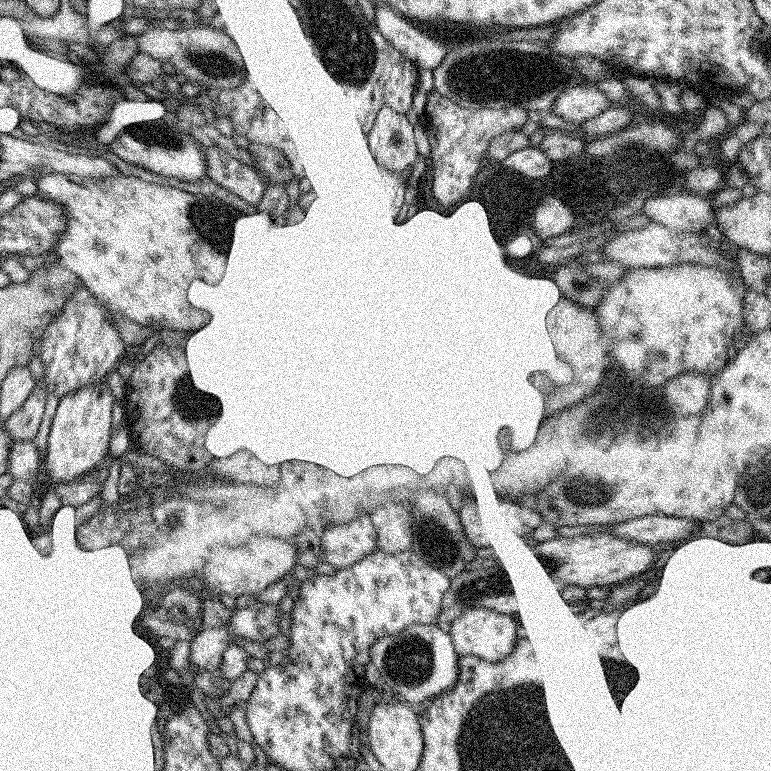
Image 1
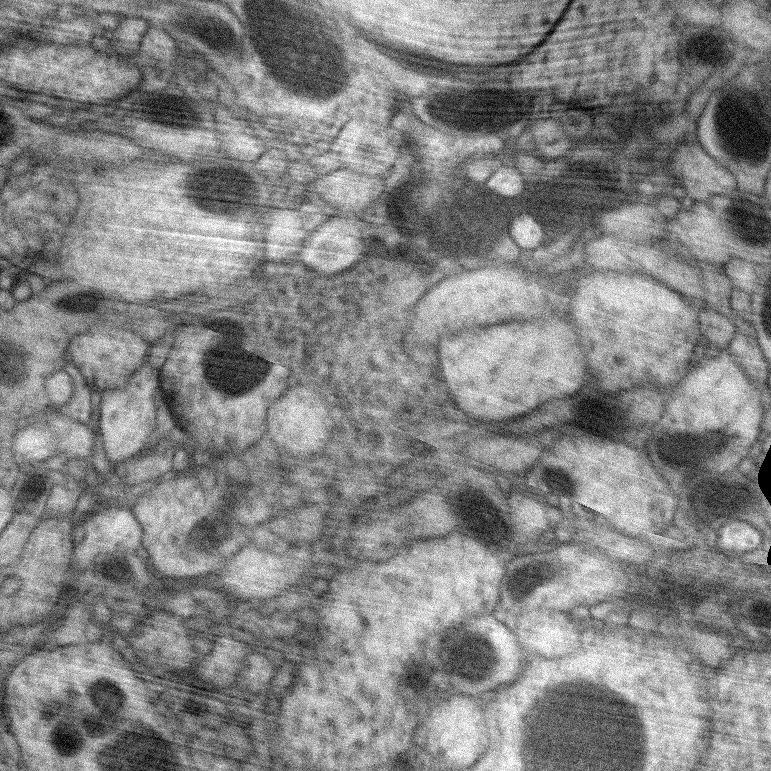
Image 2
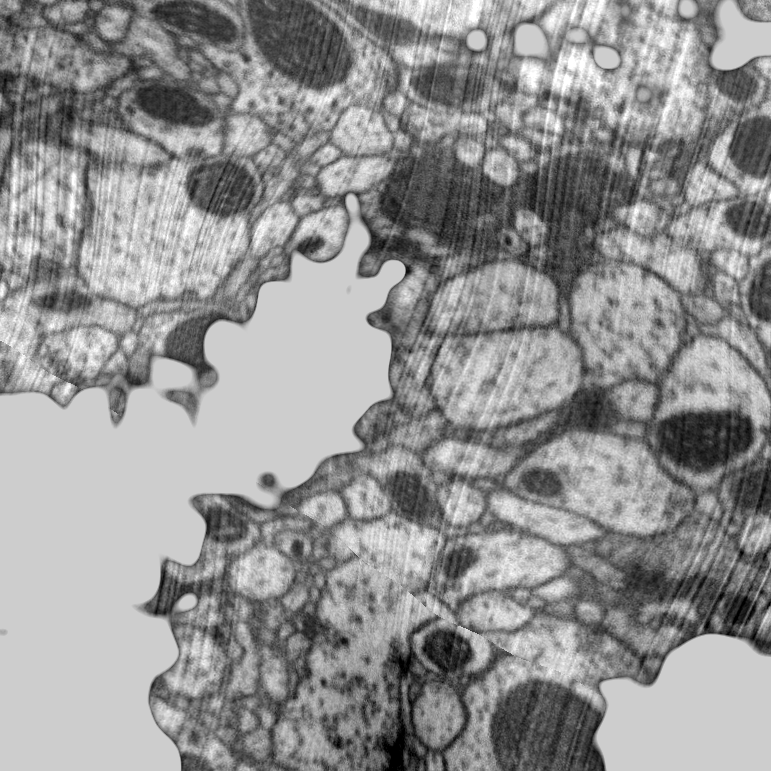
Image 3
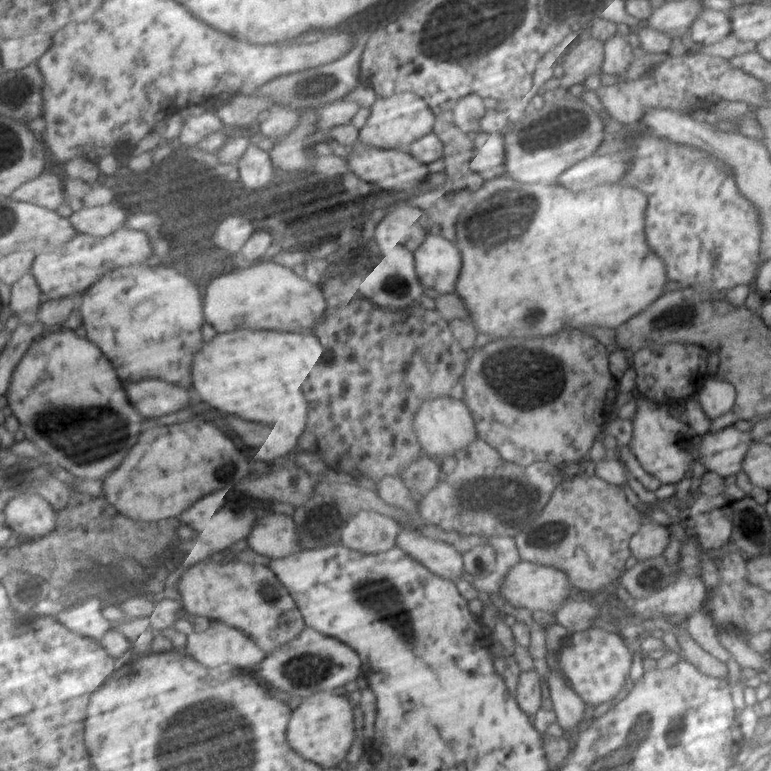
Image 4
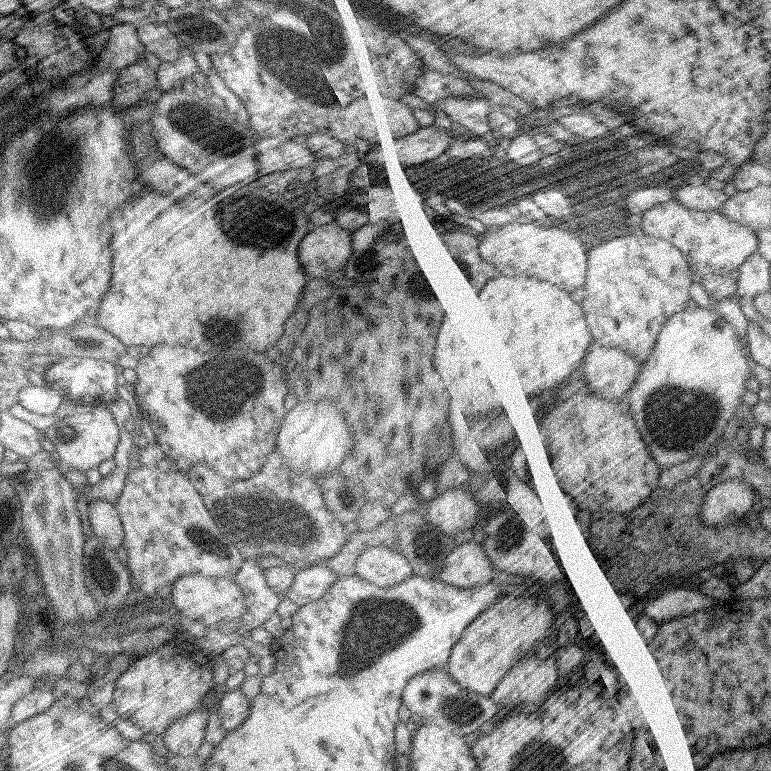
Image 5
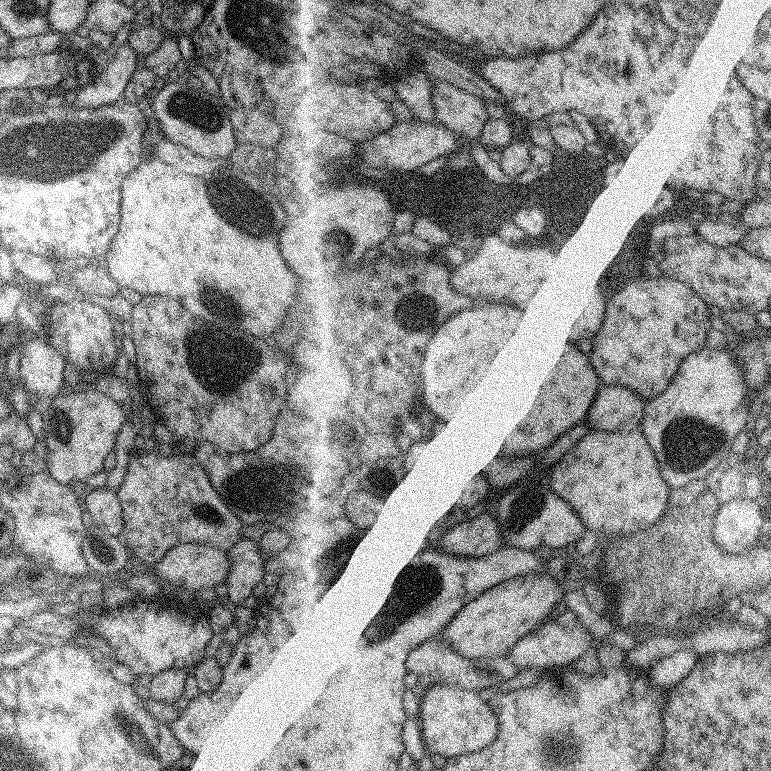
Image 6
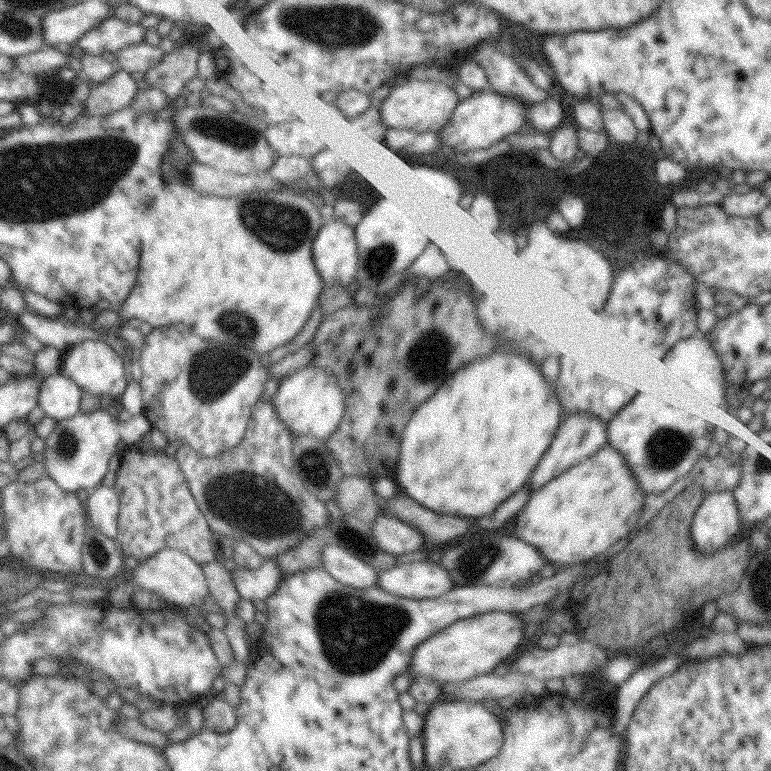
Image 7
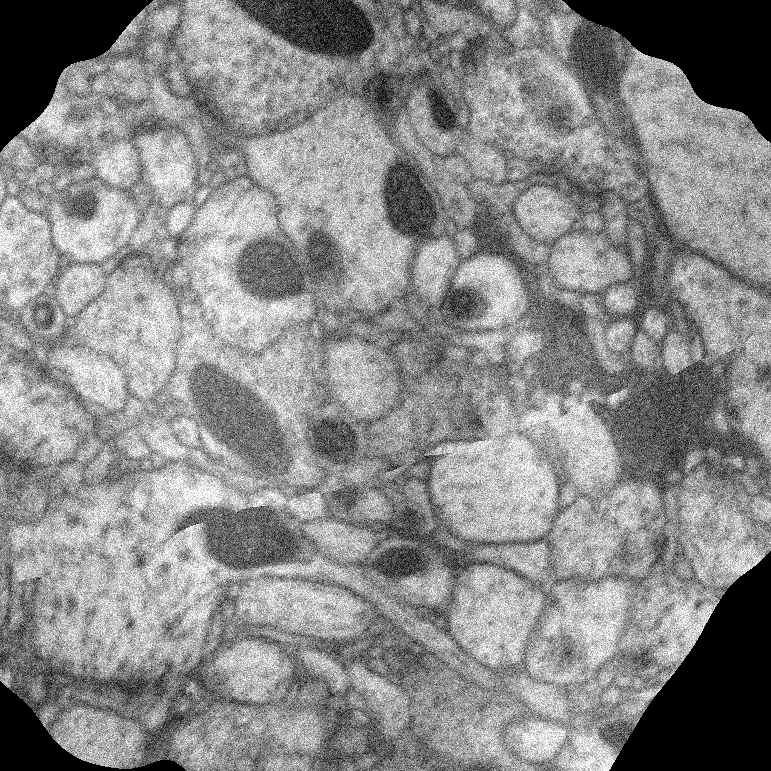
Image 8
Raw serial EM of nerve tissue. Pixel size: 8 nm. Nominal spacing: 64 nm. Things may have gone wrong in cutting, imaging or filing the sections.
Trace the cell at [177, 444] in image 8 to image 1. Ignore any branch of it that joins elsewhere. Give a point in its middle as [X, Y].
[340, 546]

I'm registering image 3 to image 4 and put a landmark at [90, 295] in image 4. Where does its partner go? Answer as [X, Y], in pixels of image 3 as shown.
[666, 294]

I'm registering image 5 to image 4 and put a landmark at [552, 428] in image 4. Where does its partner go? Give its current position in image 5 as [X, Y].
[194, 435]

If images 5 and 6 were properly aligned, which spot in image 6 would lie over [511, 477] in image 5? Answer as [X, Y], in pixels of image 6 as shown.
[548, 496]

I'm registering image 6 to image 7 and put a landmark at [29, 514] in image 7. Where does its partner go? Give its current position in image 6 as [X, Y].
[26, 512]

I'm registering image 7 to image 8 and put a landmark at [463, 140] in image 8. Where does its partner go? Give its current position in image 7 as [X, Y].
[278, 137]

